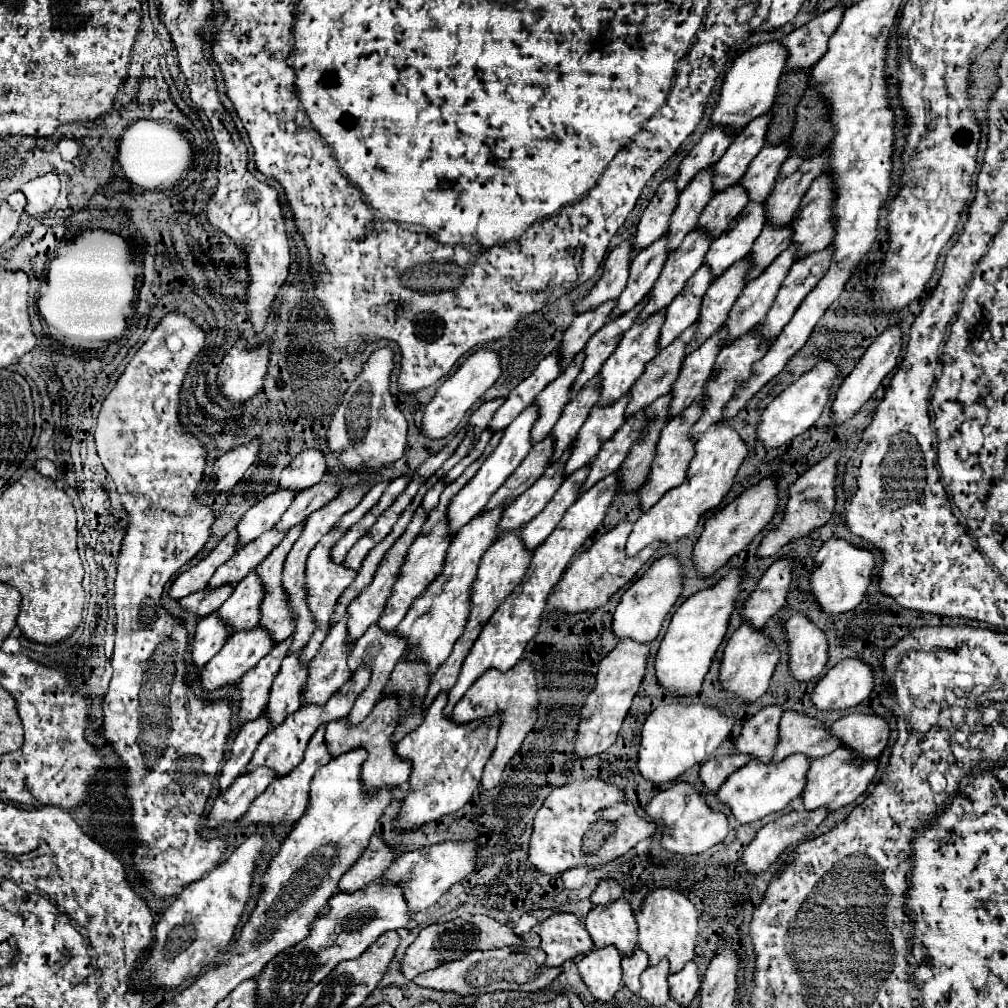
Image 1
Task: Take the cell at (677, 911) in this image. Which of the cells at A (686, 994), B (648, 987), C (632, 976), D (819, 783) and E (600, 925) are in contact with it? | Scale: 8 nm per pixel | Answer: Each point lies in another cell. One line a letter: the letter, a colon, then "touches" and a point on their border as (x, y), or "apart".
A: touches (681, 968)
B: touches (665, 961)
C: touches (645, 953)
D: apart
E: touches (637, 929)

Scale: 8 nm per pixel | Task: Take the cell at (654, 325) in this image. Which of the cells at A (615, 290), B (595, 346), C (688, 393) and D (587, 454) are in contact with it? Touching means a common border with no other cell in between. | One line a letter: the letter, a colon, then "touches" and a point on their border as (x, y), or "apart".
A: apart
B: touches (615, 348)
C: apart
D: touches (613, 402)

